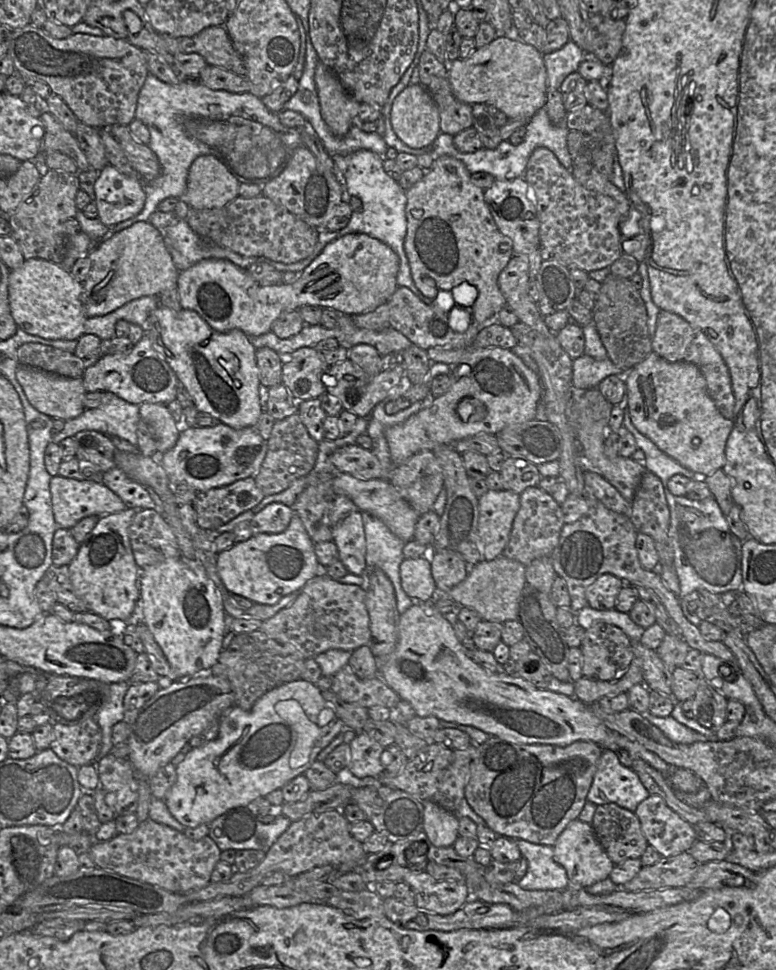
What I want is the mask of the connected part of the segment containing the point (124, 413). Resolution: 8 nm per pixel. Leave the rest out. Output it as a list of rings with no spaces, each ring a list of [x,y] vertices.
[[[111,392],[103,393],[103,401],[99,407],[86,409],[78,417],[65,421],[63,431],[52,436],[51,442],[59,444],[78,432],[91,430],[119,437],[137,446],[137,426],[141,419],[139,406]]]

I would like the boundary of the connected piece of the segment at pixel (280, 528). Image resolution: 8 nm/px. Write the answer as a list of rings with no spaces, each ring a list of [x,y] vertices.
[[[274,502],[267,505],[249,521],[253,535],[260,533],[278,534],[285,531],[294,516],[291,507]]]

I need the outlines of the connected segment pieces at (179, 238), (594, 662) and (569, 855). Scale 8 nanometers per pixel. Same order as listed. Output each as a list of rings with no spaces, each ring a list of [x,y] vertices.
[[[180,219],[176,224],[161,229],[161,232],[167,250],[169,251],[172,257],[172,261],[175,267],[179,270],[179,272],[190,268],[191,266],[193,266],[194,264],[196,264],[197,262],[203,259],[216,258],[216,259],[229,260],[233,264],[237,265],[242,269],[247,269],[253,263],[266,263],[274,267],[280,272],[291,271],[291,272],[301,273],[321,253],[321,251],[325,248],[327,244],[339,238],[338,231],[332,232],[326,229],[319,229],[318,241],[315,245],[313,252],[307,258],[301,261],[292,264],[284,264],[282,262],[273,261],[263,256],[259,256],[259,257],[243,256],[228,248],[218,246],[212,242],[208,242],[202,239],[190,228],[186,219]]]
[[[603,621],[585,629],[579,648],[582,675],[590,680],[617,678],[634,658],[631,639],[619,627]]]
[[[578,818],[571,821],[553,845],[553,859],[565,868],[569,879],[568,887],[582,889],[609,877],[615,864],[597,840],[593,827]]]

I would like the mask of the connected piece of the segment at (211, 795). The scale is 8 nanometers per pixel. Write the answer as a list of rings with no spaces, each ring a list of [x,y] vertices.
[[[302,679],[284,683],[265,693],[249,710],[232,706],[220,719],[217,737],[200,747],[192,748],[186,754],[185,758],[175,767],[176,781],[167,793],[164,802],[171,815],[186,828],[196,828],[202,824],[209,824],[217,817],[232,809],[249,807],[255,799],[266,797],[272,791],[281,789],[289,781],[303,774],[312,763],[316,761],[317,755],[327,747],[338,734],[343,732],[344,729],[345,725],[343,721],[336,715],[334,707],[323,698],[321,691],[316,685]]]

